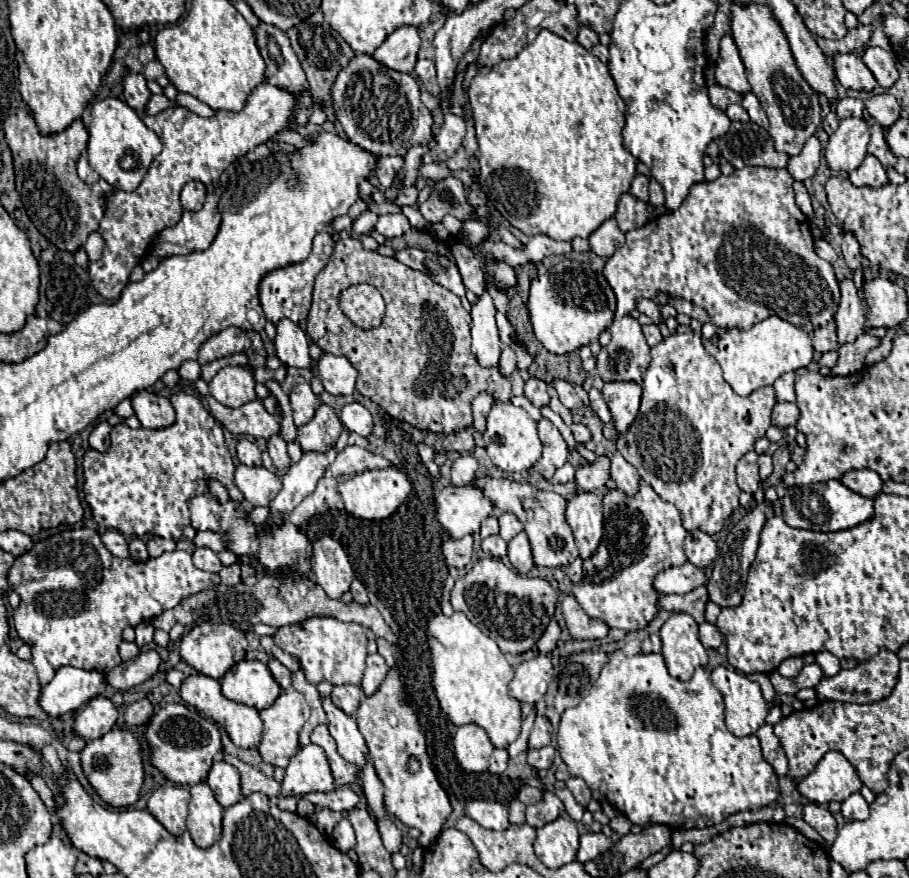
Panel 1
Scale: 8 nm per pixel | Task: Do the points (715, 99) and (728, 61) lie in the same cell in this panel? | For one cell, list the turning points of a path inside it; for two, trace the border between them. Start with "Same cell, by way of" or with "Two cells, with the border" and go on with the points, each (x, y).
Two cells, with the border (717, 84), (720, 84), (722, 87), (728, 89), (732, 89), (733, 92), (739, 93), (741, 96), (743, 96)

